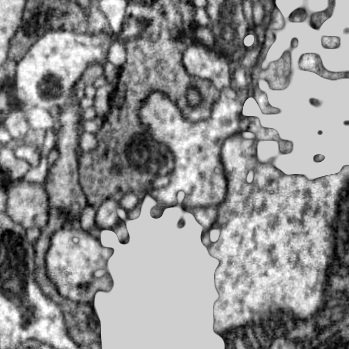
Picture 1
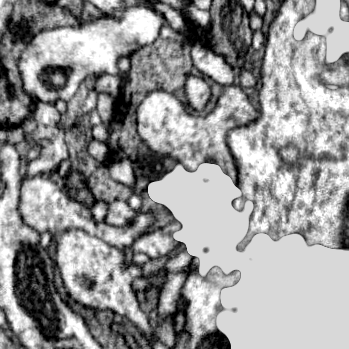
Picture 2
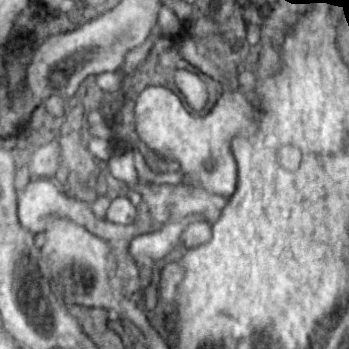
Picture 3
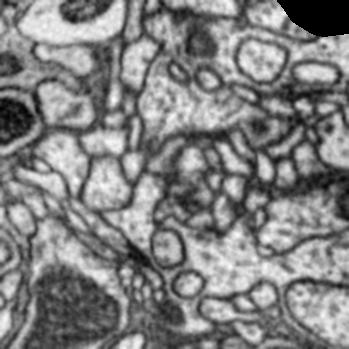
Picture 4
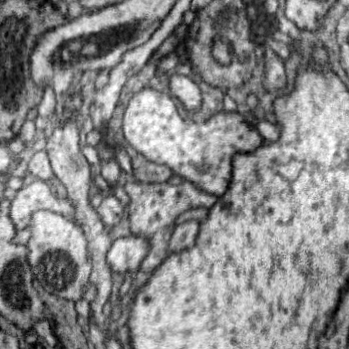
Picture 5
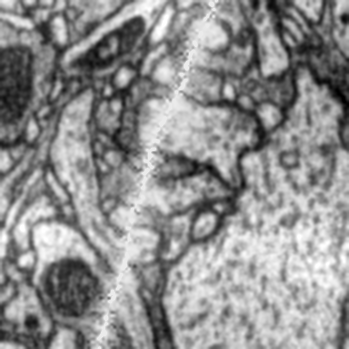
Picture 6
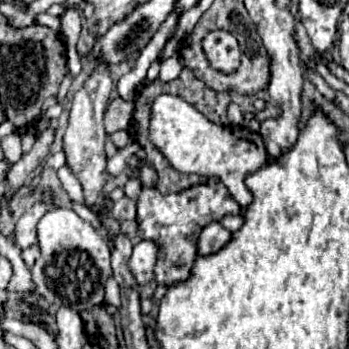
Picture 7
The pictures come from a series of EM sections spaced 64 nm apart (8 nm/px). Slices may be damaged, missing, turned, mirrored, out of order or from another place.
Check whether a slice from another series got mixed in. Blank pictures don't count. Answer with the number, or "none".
4

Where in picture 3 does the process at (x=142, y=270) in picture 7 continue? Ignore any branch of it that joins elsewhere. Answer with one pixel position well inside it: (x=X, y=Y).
(x=158, y=245)

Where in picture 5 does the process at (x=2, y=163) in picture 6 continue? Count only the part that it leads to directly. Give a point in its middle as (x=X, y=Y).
(x=2, y=158)

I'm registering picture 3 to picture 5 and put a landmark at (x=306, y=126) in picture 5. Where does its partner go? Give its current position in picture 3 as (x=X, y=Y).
(x=299, y=113)

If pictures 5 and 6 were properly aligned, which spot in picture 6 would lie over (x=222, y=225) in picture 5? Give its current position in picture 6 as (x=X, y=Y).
(x=237, y=218)

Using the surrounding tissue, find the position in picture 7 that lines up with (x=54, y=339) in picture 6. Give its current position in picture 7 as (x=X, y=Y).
(x=58, y=331)

